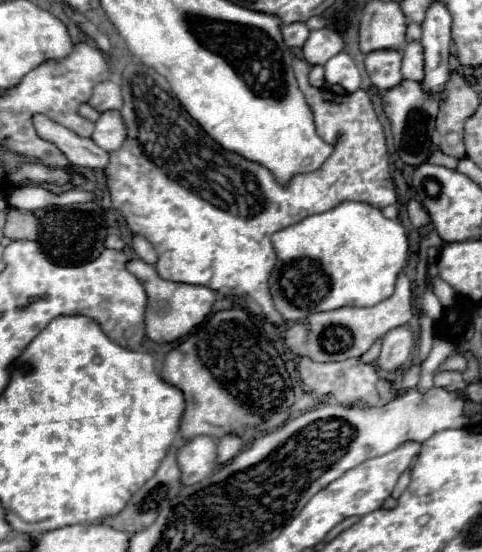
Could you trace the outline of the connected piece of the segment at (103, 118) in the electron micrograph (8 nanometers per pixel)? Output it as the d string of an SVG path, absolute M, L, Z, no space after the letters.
M116 110L102 112L100 118L94 122L94 132L90 138L106 152L120 148L122 142L126 140L126 126L120 112Z

